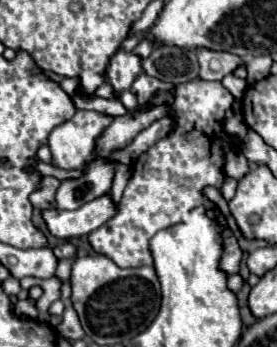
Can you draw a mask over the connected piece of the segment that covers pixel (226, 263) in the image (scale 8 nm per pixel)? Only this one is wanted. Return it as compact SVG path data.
M225 228L225 250L223 250L223 256L221 256L221 262L219 262L219 268L223 268L223 272L227 276L231 274L237 274L239 270L239 262L241 262L241 248L233 236L233 232L229 228Z

